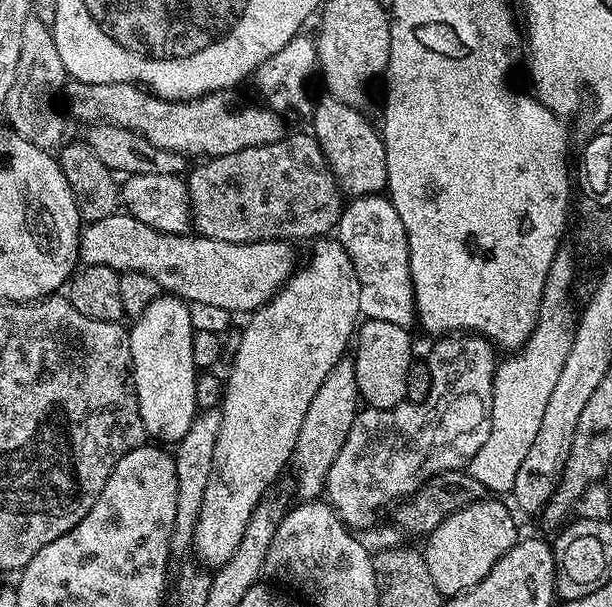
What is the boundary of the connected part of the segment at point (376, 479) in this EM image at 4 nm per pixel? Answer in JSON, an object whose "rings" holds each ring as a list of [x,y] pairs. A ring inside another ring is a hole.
{"rings":[[[463,333],[441,335],[427,356],[431,391],[427,399],[402,403],[394,409],[362,408],[347,443],[343,443],[331,471],[327,471],[324,496],[350,530],[378,524],[384,505],[413,496],[426,481],[441,473],[464,470],[487,443],[491,431],[493,376],[498,354],[486,337]]]}

